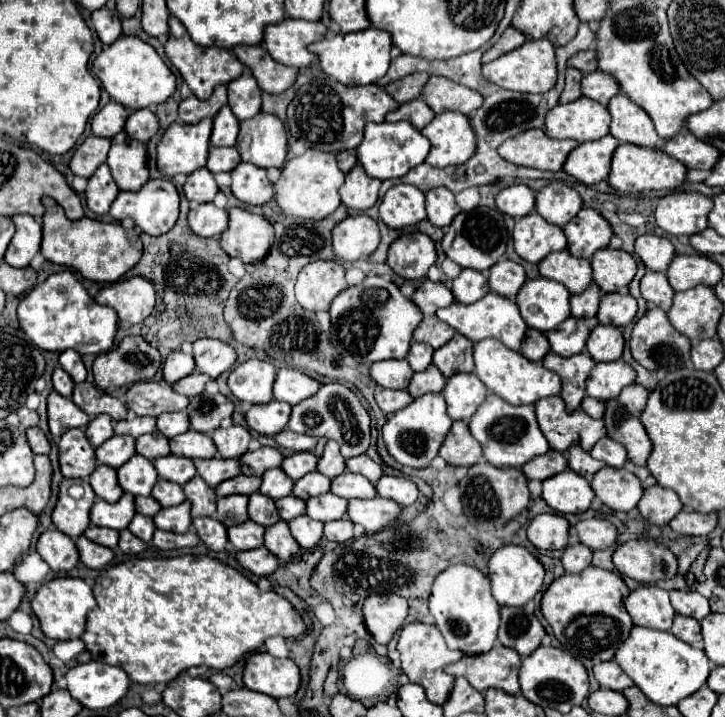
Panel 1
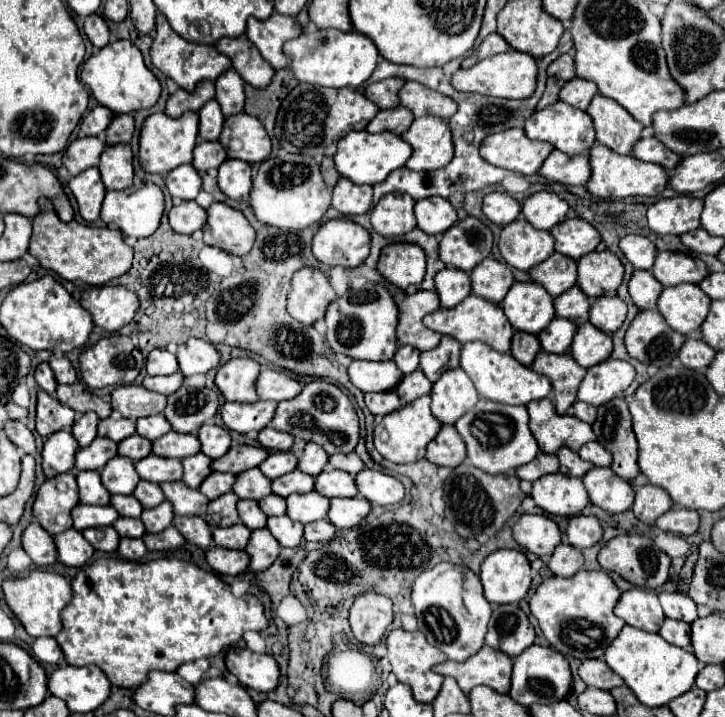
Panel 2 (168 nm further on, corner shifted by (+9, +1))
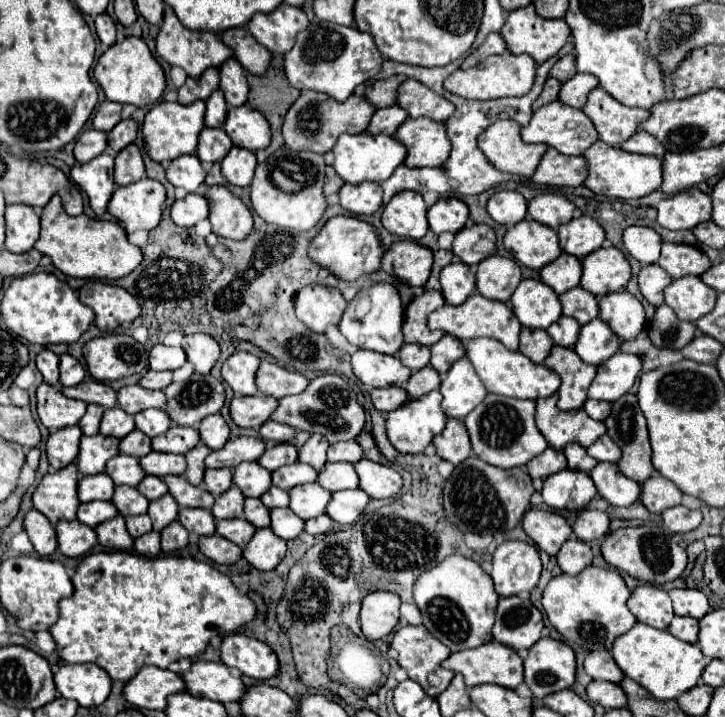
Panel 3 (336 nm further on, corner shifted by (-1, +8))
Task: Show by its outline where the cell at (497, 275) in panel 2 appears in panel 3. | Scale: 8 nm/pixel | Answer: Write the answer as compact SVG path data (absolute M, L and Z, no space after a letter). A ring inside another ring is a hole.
M490 255L478 263L476 289L480 295L506 303L522 281L520 267L514 259Z

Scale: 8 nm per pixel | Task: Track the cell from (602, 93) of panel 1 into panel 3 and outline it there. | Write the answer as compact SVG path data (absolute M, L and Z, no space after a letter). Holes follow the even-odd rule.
M576 73L572 79L568 79L566 83L562 83L558 99L564 105L570 105L574 109L582 109L588 93L594 87L596 87L596 77L592 77L588 73Z

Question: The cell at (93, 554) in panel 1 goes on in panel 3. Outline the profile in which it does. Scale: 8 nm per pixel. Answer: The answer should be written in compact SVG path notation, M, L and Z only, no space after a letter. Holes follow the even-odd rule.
M60 521L56 525L56 535L58 549L66 557L84 557L98 545L96 531L80 521Z

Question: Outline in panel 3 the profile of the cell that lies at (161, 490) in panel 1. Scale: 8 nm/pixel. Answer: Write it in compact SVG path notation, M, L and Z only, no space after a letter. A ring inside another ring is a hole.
M146 475L136 489L150 501L168 493L168 487L164 485L164 481L160 477L154 477L154 475Z

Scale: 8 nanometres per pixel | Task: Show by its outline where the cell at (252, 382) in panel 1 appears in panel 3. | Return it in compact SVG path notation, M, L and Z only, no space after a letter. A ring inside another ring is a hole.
M238 351L230 355L222 365L222 379L232 387L236 395L256 395L256 369L260 359L252 353Z

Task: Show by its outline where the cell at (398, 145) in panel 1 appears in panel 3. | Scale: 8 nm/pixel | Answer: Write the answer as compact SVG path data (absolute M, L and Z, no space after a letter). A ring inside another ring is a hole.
M370 133L340 135L332 153L334 153L334 163L332 163L334 171L338 173L338 177L344 183L350 183L350 185L360 185L364 181L380 183L380 181L388 179L394 173L394 169L404 163L404 157L406 157L406 151L400 145L400 141L396 141L394 137L388 137L388 135L372 137Z

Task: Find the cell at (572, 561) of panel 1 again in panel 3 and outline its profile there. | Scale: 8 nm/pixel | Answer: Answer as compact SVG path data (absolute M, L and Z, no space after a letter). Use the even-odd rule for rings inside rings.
M570 537L562 545L562 549L558 553L558 565L568 575L578 575L590 563L592 563L592 549L590 549L590 545L580 541L580 539L576 539L576 537Z

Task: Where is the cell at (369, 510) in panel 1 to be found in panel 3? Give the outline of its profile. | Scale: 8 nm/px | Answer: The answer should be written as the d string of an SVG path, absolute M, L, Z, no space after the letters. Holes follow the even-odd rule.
M362 489L354 491L336 491L332 493L332 499L326 507L326 515L336 521L338 525L352 525L364 507L368 505L370 497Z

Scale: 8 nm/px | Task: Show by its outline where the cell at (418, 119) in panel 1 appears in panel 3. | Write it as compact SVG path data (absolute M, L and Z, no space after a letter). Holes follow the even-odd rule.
M392 105L392 107L386 107L386 109L378 109L368 125L368 133L370 135L394 135L398 125L408 119L408 115L404 113L404 109L400 109L398 105Z

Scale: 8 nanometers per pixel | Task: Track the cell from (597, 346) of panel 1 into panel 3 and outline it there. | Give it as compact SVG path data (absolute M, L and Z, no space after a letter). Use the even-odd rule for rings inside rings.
M596 317L588 325L580 327L580 337L574 345L574 351L580 355L584 363L598 367L618 351L618 345L620 341L616 341L612 329L608 329L608 325L604 325Z

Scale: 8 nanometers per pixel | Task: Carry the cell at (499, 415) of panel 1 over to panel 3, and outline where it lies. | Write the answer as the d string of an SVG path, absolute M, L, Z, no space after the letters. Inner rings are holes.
M488 393L486 399L472 413L468 413L464 425L470 433L472 451L488 465L500 469L526 465L530 459L534 459L548 447L544 435L538 431L534 423L534 401L508 399L504 395Z

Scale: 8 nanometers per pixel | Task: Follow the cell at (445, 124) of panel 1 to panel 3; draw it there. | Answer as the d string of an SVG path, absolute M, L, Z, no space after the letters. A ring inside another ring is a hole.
M406 119L394 139L406 147L404 165L408 167L440 167L450 155L450 141L444 125L438 121Z

